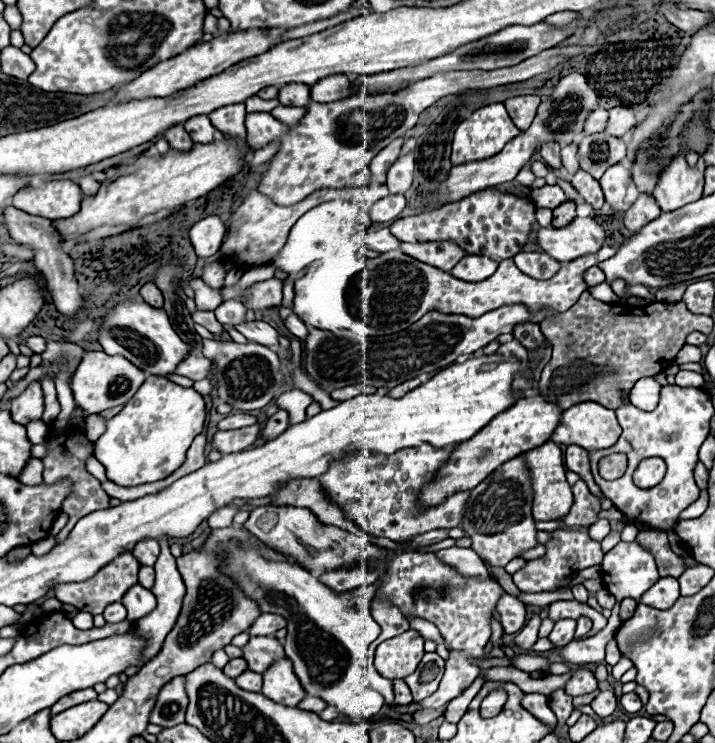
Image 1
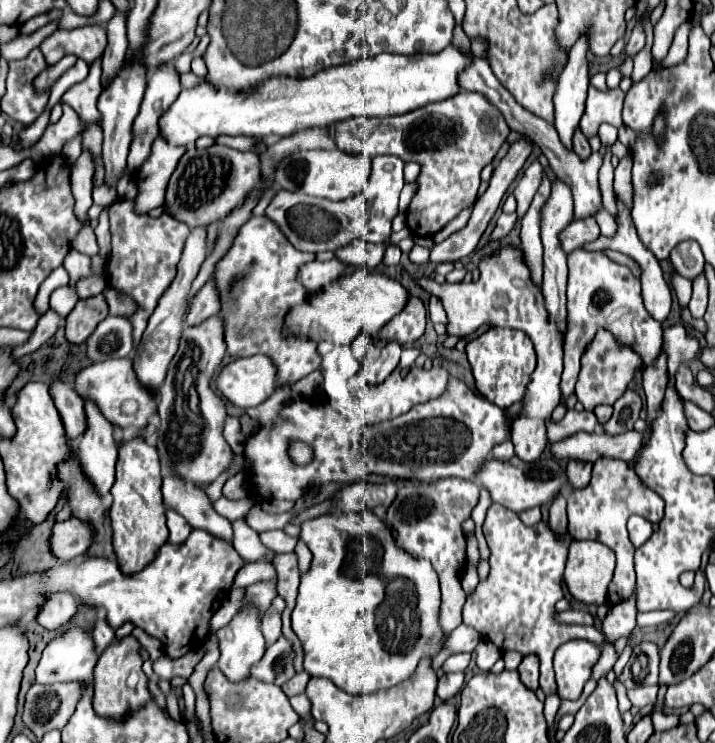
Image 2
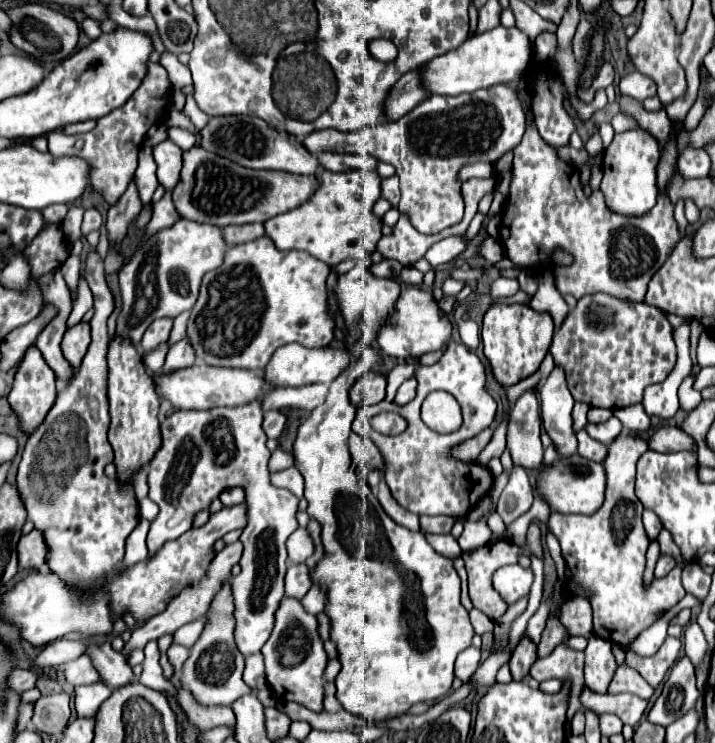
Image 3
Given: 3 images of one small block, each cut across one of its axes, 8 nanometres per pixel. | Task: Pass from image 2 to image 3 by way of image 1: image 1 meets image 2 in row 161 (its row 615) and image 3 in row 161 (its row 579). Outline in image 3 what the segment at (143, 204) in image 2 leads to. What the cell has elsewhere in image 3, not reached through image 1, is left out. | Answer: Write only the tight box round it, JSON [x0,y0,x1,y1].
[154,140,182,188]

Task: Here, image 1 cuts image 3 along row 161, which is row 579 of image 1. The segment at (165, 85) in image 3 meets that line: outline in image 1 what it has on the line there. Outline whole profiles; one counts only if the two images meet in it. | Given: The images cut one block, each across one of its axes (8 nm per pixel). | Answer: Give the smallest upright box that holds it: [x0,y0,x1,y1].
[54,552,140,614]

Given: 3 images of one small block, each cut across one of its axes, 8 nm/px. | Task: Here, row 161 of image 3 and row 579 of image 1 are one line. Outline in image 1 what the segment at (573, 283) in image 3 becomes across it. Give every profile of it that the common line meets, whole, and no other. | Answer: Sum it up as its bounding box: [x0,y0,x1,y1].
[514,530,604,592]

